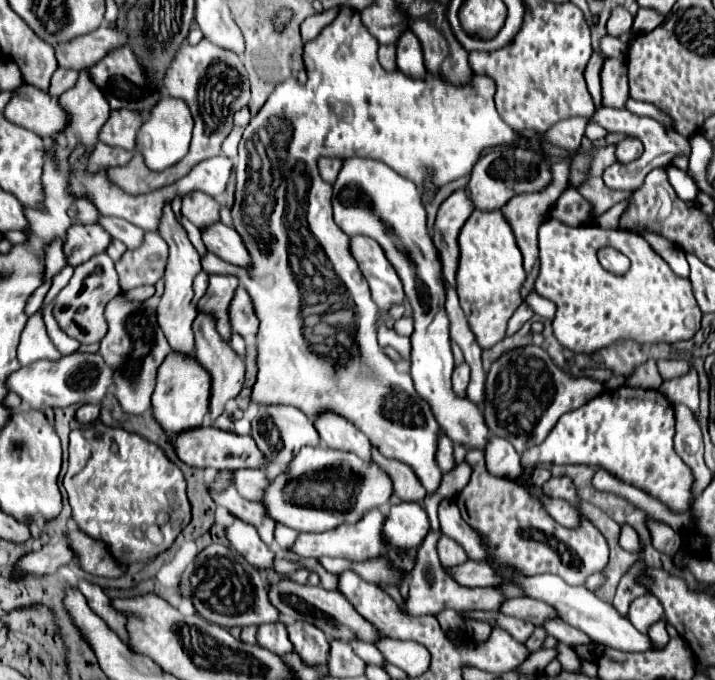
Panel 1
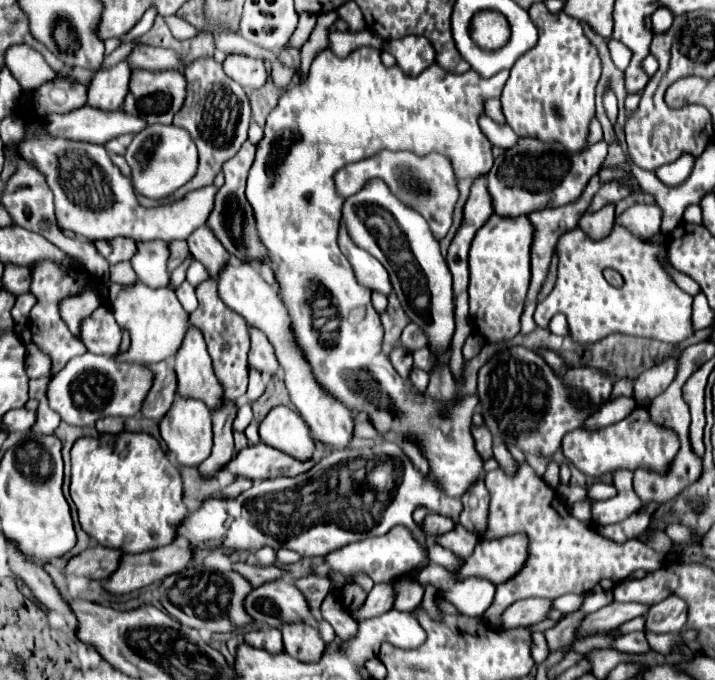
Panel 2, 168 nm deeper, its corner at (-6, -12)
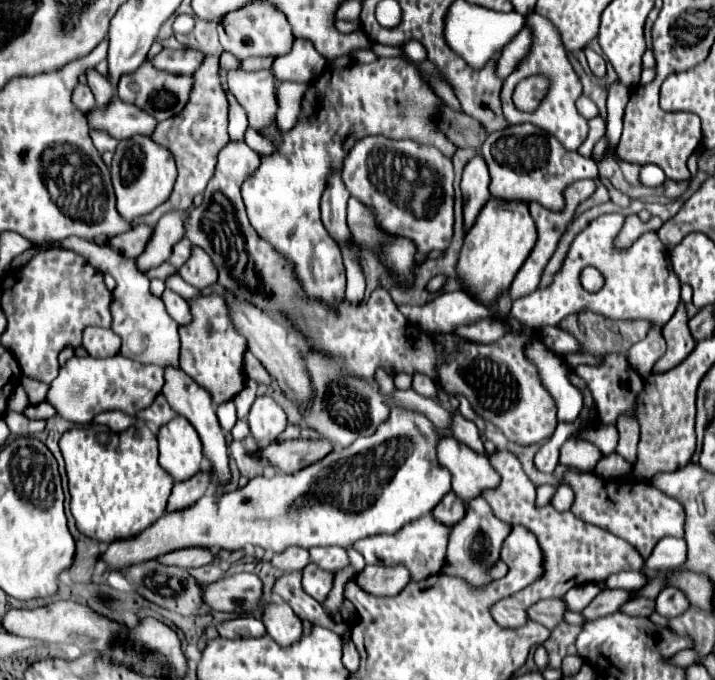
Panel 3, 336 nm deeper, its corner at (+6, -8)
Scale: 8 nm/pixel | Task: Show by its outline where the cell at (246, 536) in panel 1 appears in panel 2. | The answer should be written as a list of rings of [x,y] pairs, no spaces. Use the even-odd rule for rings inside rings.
[[[258,548],[256,552],[252,552],[254,554],[254,558],[258,560],[258,564],[262,564],[262,566],[270,566],[270,564],[274,564],[274,560],[276,560],[276,552],[272,550],[272,548]]]

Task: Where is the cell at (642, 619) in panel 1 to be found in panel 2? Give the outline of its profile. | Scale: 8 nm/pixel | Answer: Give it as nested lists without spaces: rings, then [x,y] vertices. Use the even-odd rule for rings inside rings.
[[[668,596],[666,600],[650,606],[646,614],[646,632],[652,634],[676,634],[686,624],[686,604],[678,596]]]

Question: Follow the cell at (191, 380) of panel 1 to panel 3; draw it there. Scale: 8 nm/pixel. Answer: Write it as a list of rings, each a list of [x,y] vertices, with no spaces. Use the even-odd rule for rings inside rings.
[[[176,416],[158,432],[160,466],[174,478],[174,482],[188,480],[200,472],[202,444],[188,420]]]

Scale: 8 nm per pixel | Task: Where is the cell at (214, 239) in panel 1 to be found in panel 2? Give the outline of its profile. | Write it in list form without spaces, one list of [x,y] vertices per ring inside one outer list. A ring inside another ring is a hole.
[[[230,258],[228,264],[224,264],[224,268],[220,270],[220,276],[218,276],[220,298],[224,300],[224,304],[228,304],[228,308],[236,310],[246,320],[246,324],[260,328],[268,336],[268,340],[274,344],[276,358],[286,372],[284,380],[286,380],[286,388],[290,392],[290,400],[298,408],[304,422],[308,424],[312,438],[316,438],[318,442],[322,442],[330,448],[348,448],[354,438],[354,414],[344,404],[340,404],[336,398],[332,398],[328,392],[324,392],[320,388],[320,384],[314,380],[308,362],[304,360],[302,352],[298,350],[298,346],[294,342],[294,336],[290,330],[290,318],[288,318],[288,312],[286,312],[282,300],[278,298],[276,288],[272,288],[250,262],[244,260],[238,264],[232,264],[232,260],[234,258]]]

